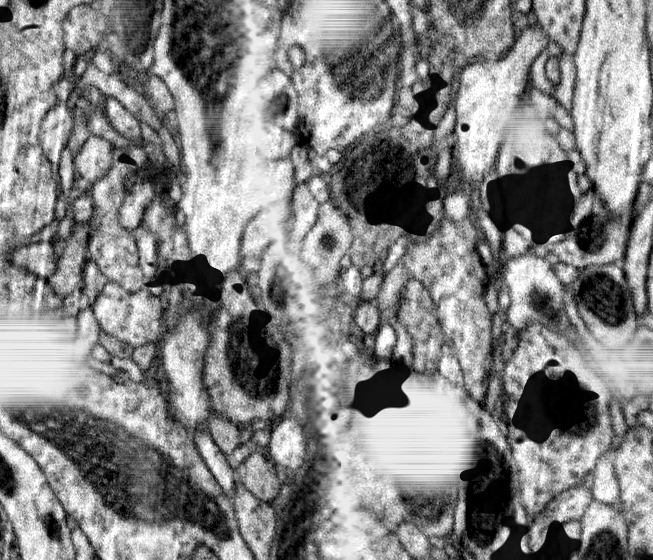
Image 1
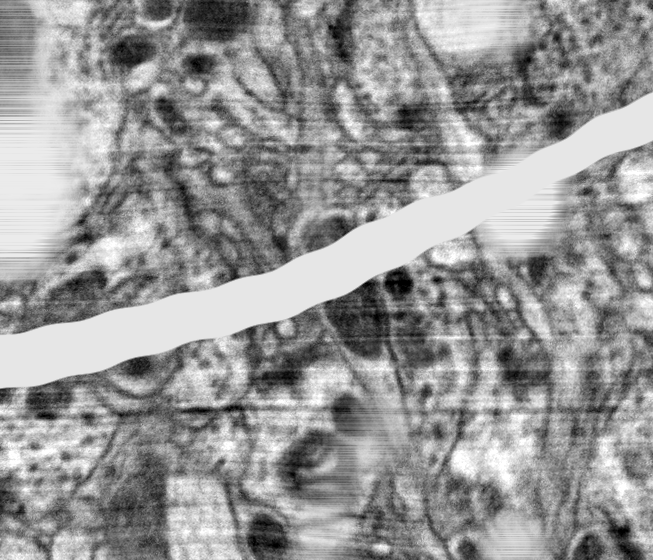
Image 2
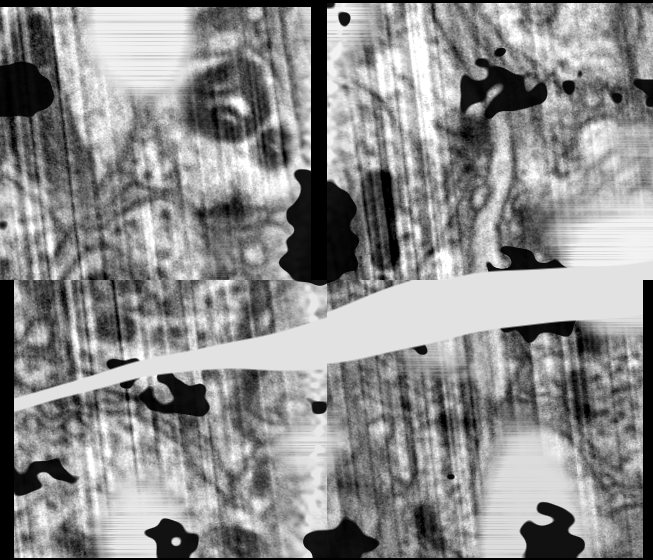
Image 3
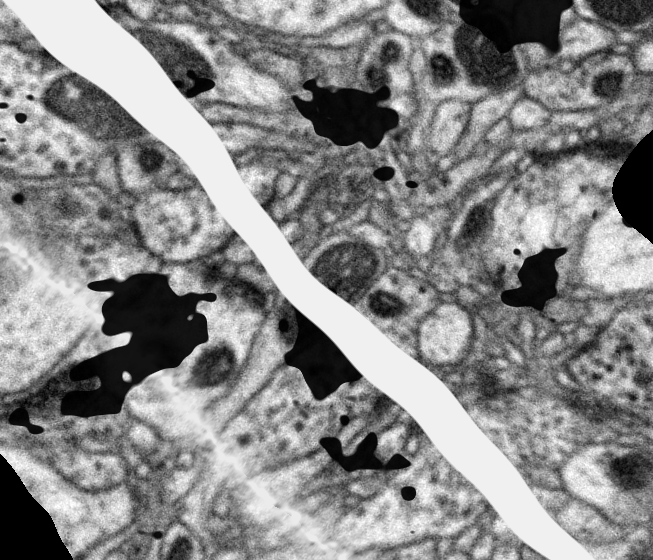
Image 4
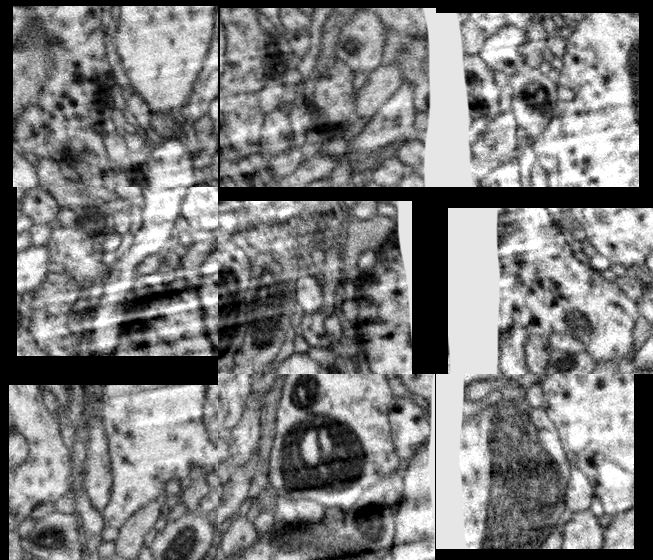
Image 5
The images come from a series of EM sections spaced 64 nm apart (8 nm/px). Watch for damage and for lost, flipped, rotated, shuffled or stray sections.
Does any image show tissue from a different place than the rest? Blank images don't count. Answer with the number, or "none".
1

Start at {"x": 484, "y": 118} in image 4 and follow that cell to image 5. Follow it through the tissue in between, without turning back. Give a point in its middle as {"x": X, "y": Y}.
{"x": 359, "y": 47}

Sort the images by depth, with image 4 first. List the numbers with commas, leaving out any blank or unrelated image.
4, 2, 3, 5

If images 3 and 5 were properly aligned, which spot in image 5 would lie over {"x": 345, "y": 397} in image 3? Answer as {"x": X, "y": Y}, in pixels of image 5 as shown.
{"x": 279, "y": 210}

